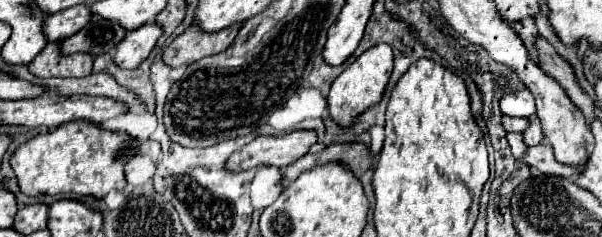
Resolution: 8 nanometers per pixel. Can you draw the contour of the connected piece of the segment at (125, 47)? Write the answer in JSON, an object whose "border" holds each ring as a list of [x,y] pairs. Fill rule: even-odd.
{"border":[[[145,24],[125,34],[125,38],[115,46],[113,62],[119,68],[137,68],[149,56],[159,36],[161,28],[157,24]]]}

